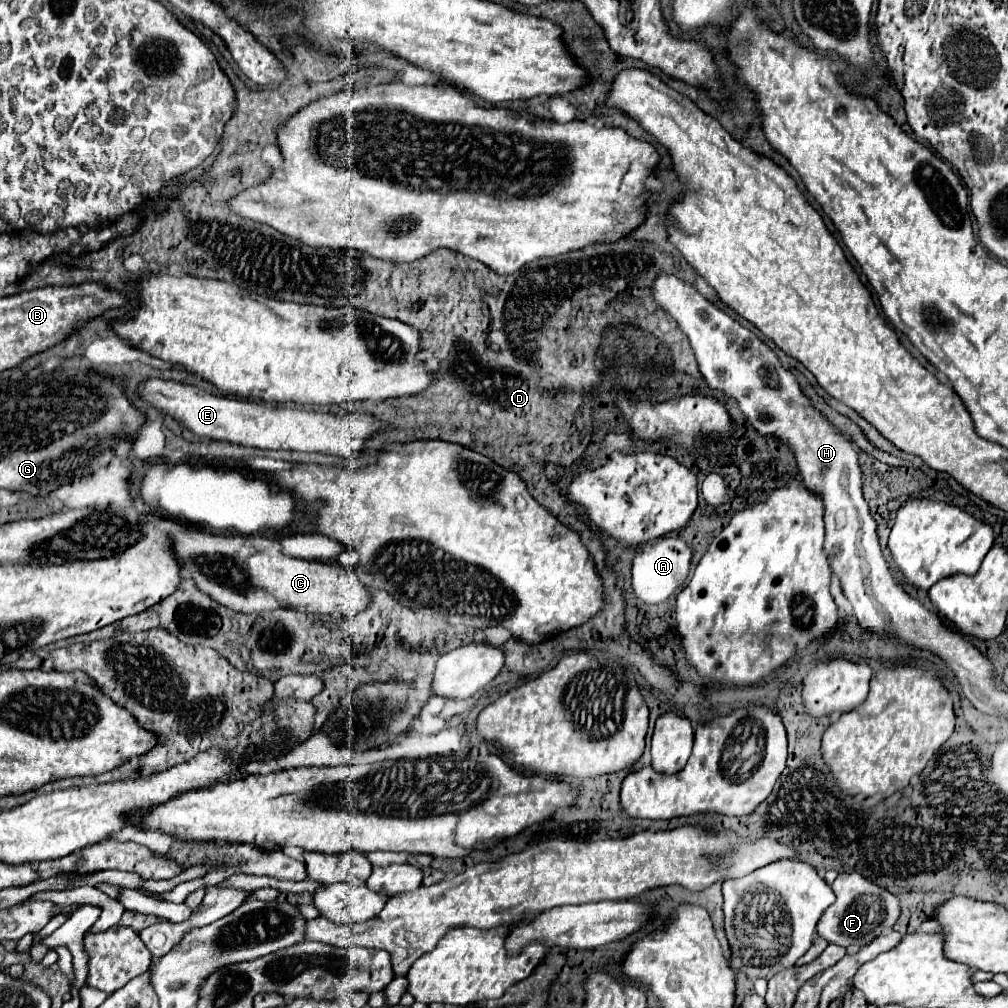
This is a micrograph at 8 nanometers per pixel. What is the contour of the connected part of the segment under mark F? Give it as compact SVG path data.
M852 872L852 874L838 874L838 878L832 884L832 890L836 894L836 902L822 914L816 926L816 934L824 938L830 944L838 946L864 946L872 942L872 938L884 934L886 930L892 930L894 922L900 916L900 904L894 894L888 890L880 890L876 884L868 882L864 876Z

